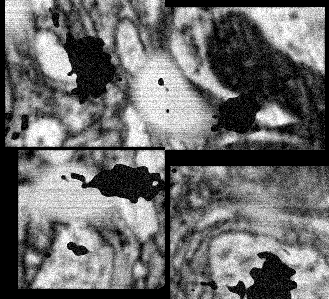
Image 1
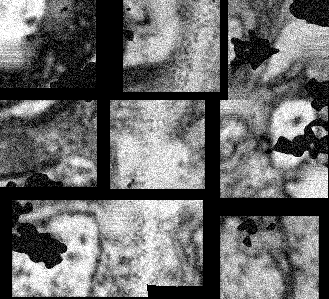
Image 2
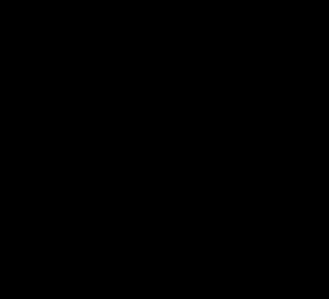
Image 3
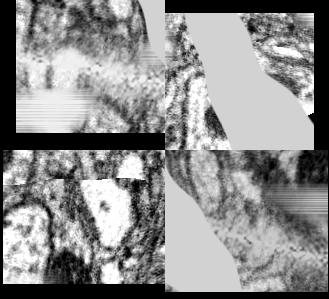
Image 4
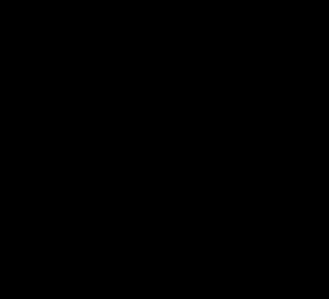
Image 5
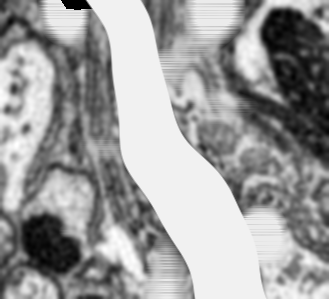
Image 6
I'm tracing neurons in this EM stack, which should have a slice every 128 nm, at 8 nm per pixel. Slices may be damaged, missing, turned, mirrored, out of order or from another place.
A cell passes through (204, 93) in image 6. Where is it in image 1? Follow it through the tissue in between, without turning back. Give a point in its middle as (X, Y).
(130, 51)

